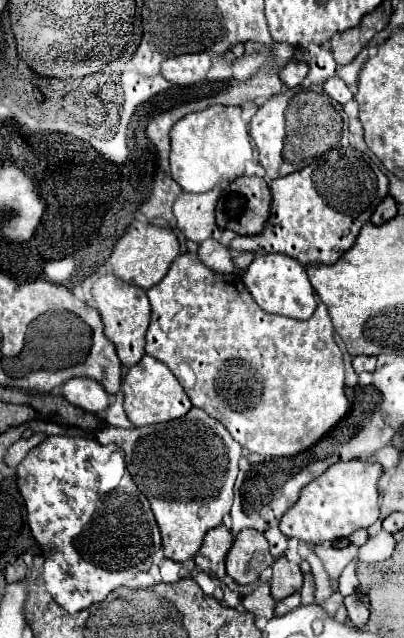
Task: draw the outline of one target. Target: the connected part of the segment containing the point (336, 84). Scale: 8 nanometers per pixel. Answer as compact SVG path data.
M331 77L331 79L327 79L323 89L325 89L325 93L327 93L333 101L337 101L337 103L341 103L341 105L345 105L347 101L353 99L353 93L347 89L347 85L345 85L339 77Z

